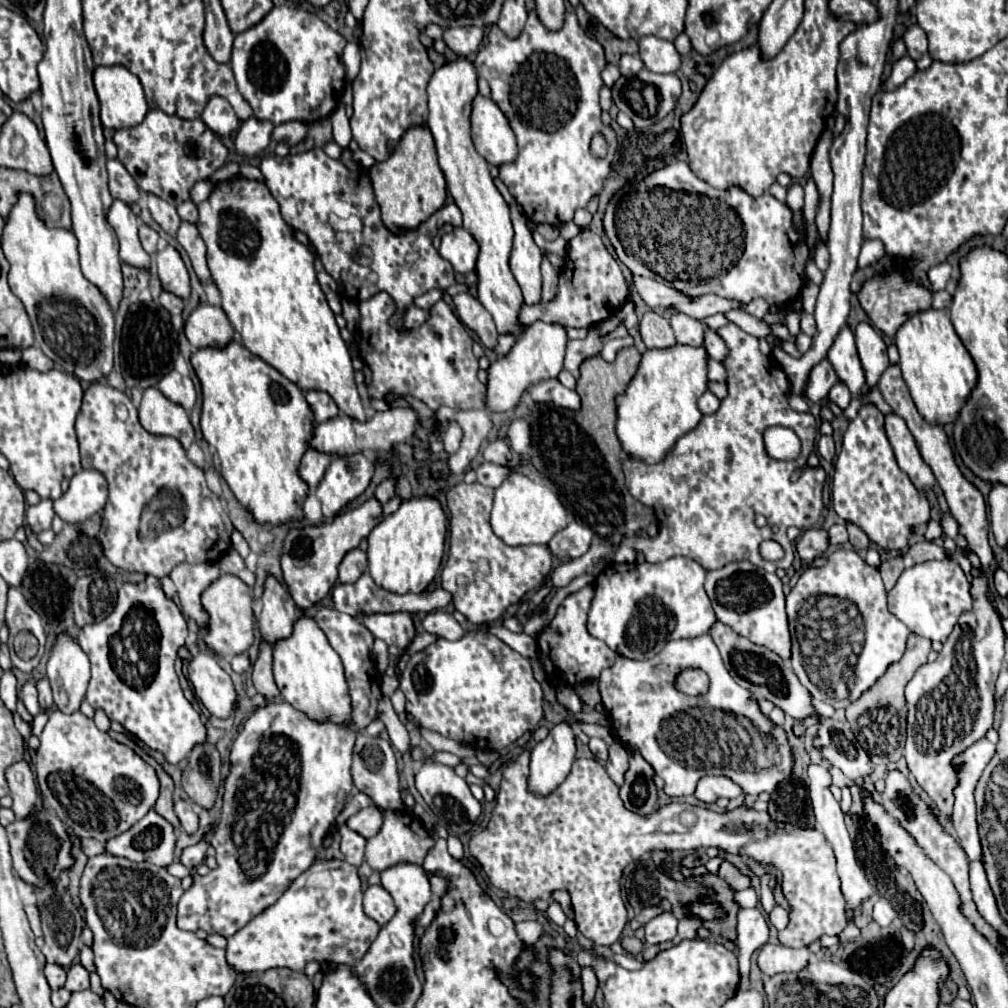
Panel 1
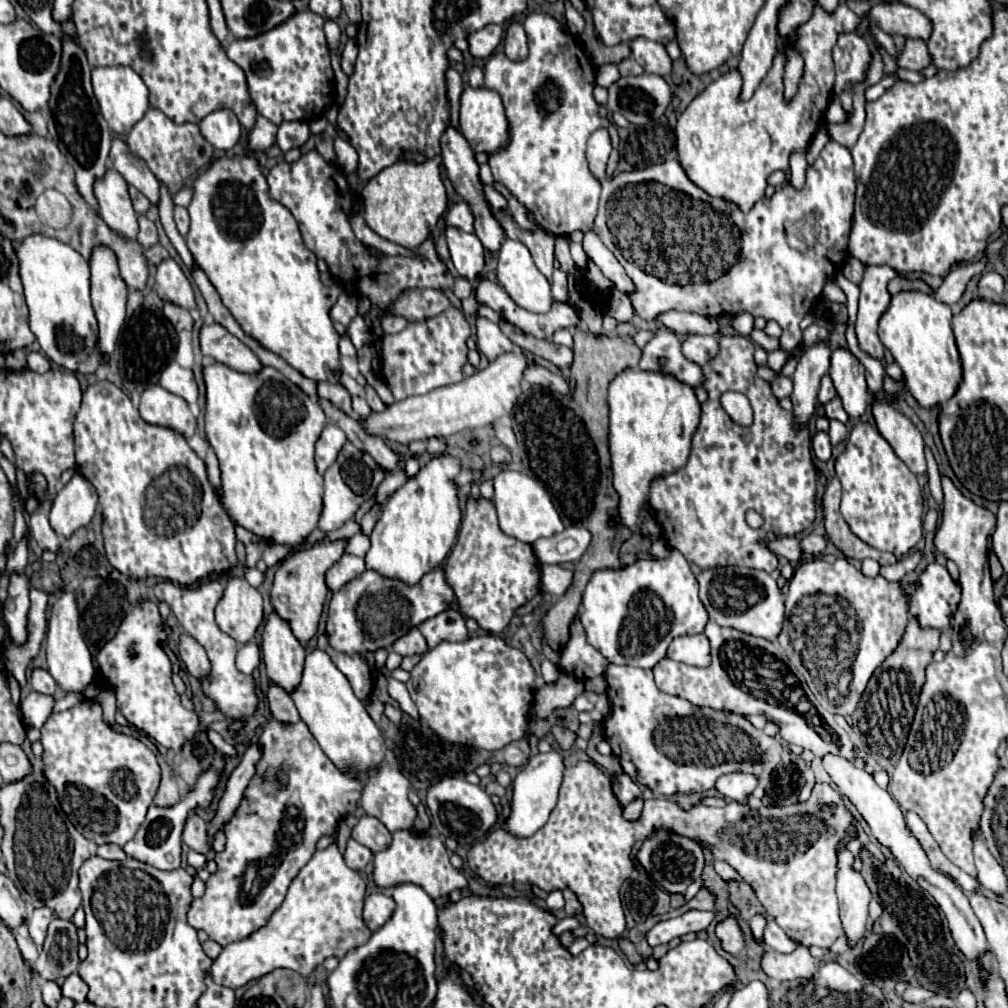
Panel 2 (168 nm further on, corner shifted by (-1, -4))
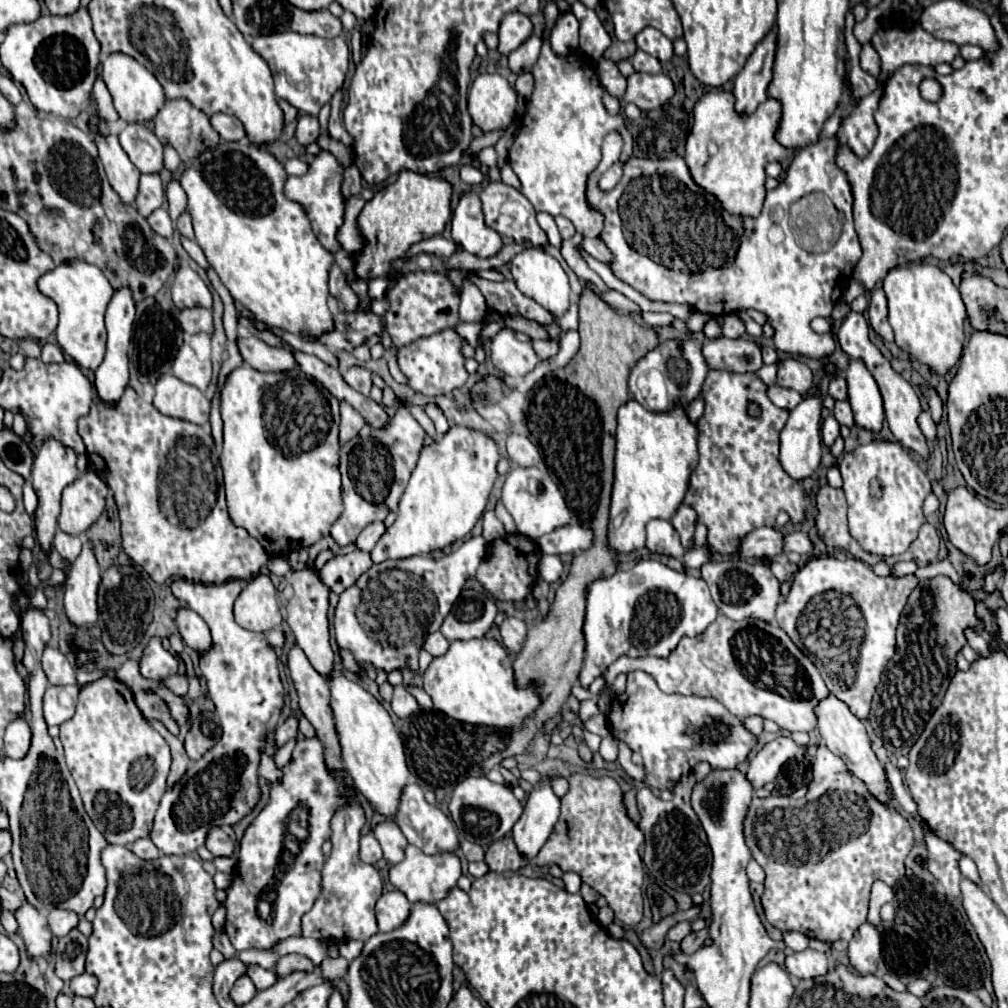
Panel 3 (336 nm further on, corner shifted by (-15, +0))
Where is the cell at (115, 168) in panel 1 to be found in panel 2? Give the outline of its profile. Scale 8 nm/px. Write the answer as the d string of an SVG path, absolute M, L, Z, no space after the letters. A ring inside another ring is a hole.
M128 185L128 191L130 191L130 199L132 199L132 203L134 203L134 211L136 211L138 215L142 215L142 213L150 207L148 199L146 199L134 185Z

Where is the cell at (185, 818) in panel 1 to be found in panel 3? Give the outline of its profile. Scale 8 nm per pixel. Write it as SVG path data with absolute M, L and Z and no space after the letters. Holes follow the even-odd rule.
M214 827L214 829L208 833L206 849L208 849L212 855L216 855L216 857L232 857L234 851L236 851L232 839L230 839L220 827Z

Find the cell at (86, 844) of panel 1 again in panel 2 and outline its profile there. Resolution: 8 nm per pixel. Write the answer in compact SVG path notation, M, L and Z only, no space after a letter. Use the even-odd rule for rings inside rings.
M110 843L110 845L98 845L96 855L104 857L104 859L124 859L126 857L126 853L122 851L122 847L118 847L114 843Z

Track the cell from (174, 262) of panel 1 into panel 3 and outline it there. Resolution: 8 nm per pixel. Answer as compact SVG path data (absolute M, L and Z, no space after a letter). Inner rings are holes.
M180 267L172 283L172 299L178 309L204 307L212 309L212 295L206 283L190 267Z

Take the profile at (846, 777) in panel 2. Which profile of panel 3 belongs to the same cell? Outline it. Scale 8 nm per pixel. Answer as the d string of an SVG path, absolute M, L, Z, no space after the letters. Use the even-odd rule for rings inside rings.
M828 693L828 697L820 699L818 705L814 707L814 715L818 719L818 731L822 735L824 745L838 757L844 759L844 763L848 763L848 769L862 779L864 783L868 783L868 789L872 791L872 795L876 795L876 799L880 799L882 803L890 803L890 795L888 795L888 785L886 785L886 777L884 777L884 767L880 765L878 757L874 755L872 747L870 747L870 739L866 735L866 729L862 725L862 721L858 717L854 717L848 709L848 705L844 701L840 701L836 695Z

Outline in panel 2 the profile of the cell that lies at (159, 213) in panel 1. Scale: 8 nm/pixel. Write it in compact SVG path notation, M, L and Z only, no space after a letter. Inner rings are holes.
M112 139L112 149L110 149L110 163L112 167L130 183L134 185L152 205L160 203L160 183L154 179L146 163L142 159L134 157L126 143L122 139Z

